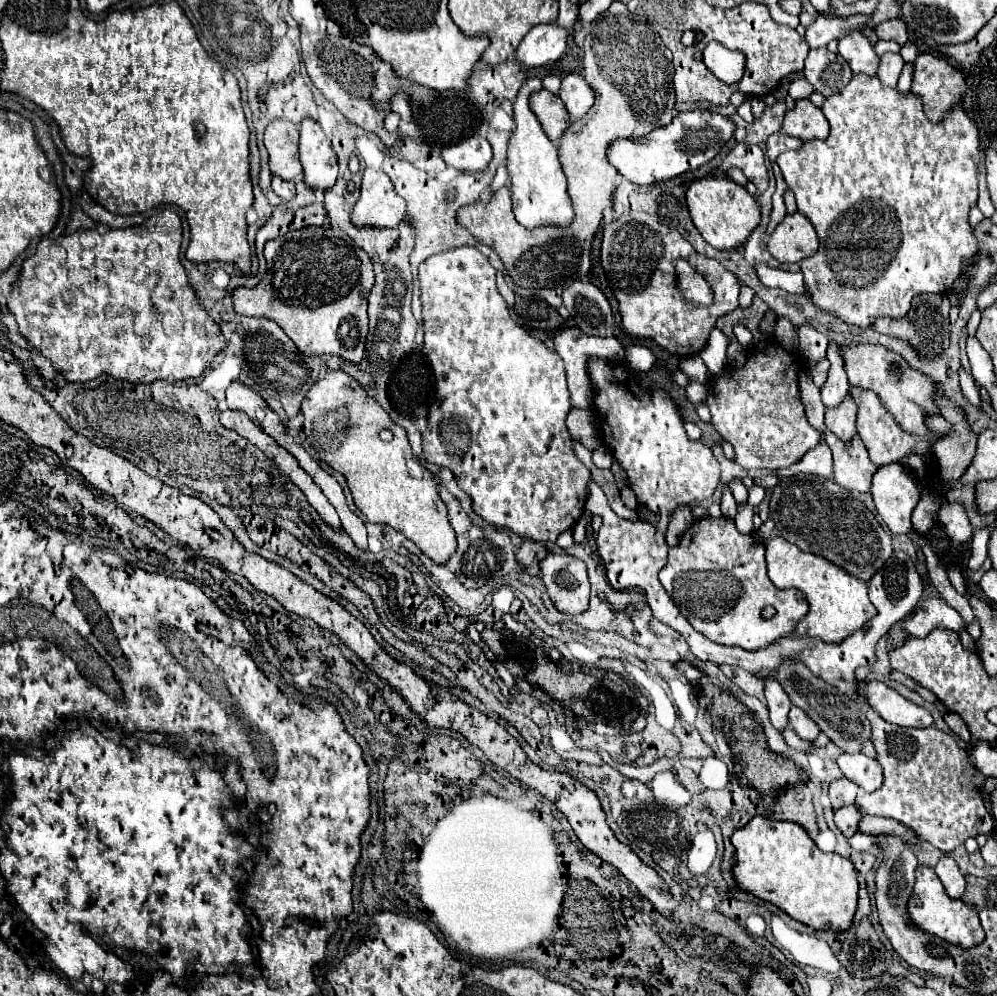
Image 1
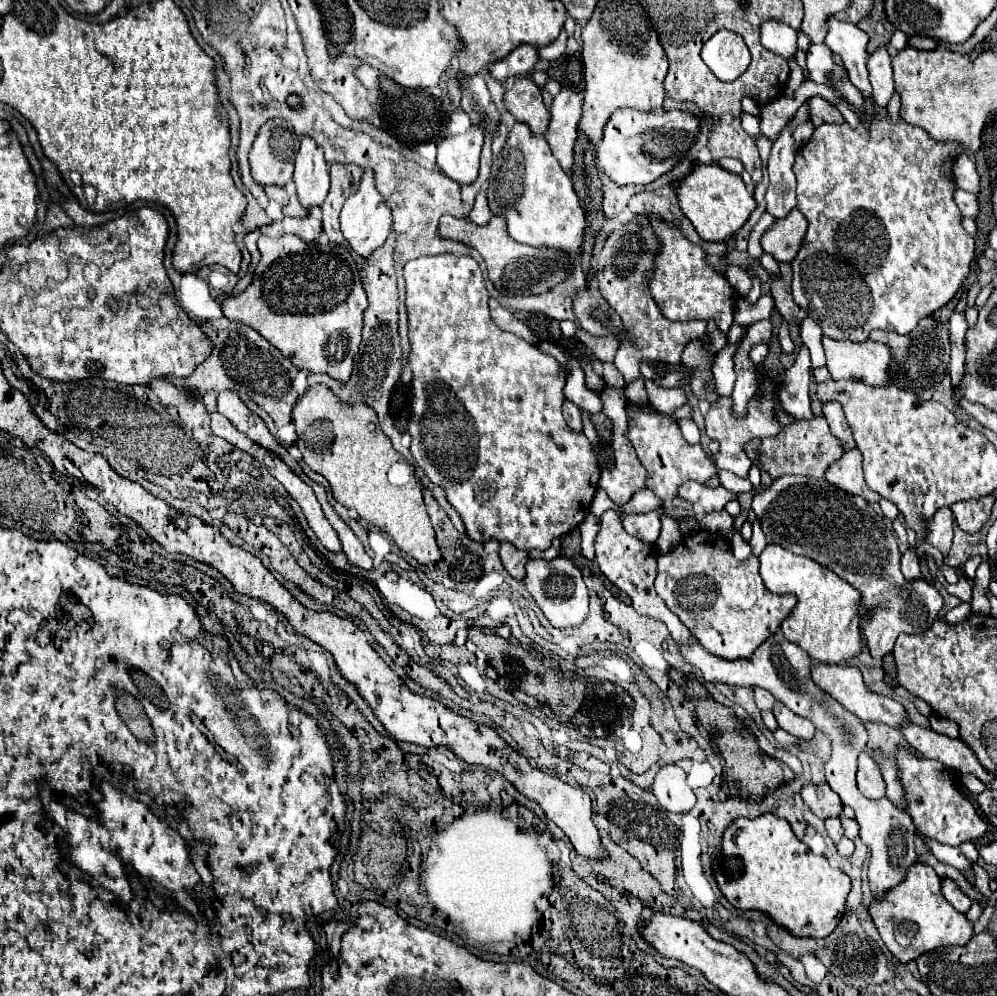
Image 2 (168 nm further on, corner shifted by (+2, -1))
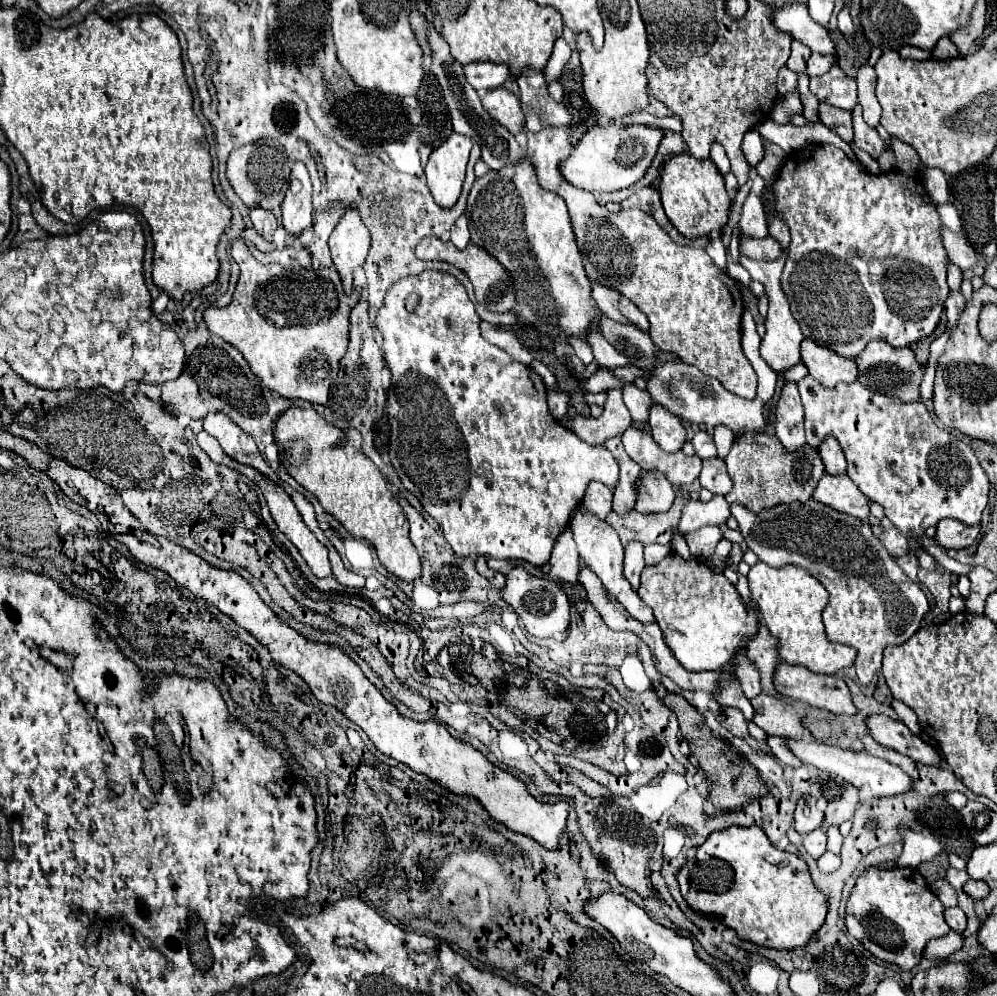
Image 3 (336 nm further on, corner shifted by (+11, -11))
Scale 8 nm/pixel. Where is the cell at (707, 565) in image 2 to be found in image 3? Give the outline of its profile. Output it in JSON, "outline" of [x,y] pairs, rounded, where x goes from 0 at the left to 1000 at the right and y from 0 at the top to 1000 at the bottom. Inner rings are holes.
{"outline":[[[673,554],[661,566],[647,568],[647,572],[643,574],[643,590],[639,596],[655,612],[655,618],[675,659],[681,663],[683,669],[687,669],[693,675],[723,673],[739,657],[739,653],[751,645],[751,641],[759,633],[761,618],[757,614],[751,616],[747,612],[747,606],[743,604],[737,588],[725,576],[715,576],[713,570],[699,560],[693,560],[689,564],[681,556]]]}

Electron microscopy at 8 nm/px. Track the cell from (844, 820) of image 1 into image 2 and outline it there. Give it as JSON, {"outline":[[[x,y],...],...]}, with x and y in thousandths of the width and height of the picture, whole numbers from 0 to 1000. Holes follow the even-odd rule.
{"outline":[[[839,819],[839,821],[828,821],[828,833],[830,833],[830,839],[841,847],[843,845],[843,841],[847,839],[847,835],[845,835],[845,827],[843,827],[843,821]]]}

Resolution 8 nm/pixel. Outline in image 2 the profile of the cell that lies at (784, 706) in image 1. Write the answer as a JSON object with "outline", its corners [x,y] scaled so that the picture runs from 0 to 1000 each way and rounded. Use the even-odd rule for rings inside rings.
{"outline":[[[756,691],[756,699],[758,699],[758,709],[762,713],[774,713],[778,707],[776,699],[772,695],[768,695],[766,691]]]}

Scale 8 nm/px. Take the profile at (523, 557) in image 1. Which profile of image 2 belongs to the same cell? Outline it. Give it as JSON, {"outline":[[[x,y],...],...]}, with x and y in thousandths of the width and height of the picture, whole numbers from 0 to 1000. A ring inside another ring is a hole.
{"outline":[[[504,544],[504,548],[502,548],[502,560],[504,560],[504,566],[506,566],[506,570],[510,572],[510,576],[512,576],[514,580],[526,582],[526,578],[528,578],[526,568],[528,568],[528,564],[532,562],[530,554],[516,550],[516,546]]]}

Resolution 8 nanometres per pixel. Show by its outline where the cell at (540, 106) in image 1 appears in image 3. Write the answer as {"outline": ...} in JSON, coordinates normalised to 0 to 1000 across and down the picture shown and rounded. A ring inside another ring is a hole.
{"outline":[[[505,86],[488,90],[482,96],[482,104],[486,108],[486,112],[498,120],[503,127],[507,127],[513,135],[521,135],[527,127],[527,114],[523,110],[521,98],[517,94],[513,94],[511,90],[507,90]]]}

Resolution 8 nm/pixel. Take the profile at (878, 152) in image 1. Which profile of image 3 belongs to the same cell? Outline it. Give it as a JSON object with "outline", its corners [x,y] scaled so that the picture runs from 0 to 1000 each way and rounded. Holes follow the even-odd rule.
{"outline":[[[823,145],[823,159],[817,161],[815,153],[811,149],[799,153],[799,155],[791,155],[789,163],[785,165],[779,181],[775,183],[777,189],[777,199],[779,199],[779,215],[783,215],[783,219],[787,223],[791,223],[791,231],[793,231],[793,247],[791,247],[791,259],[789,265],[785,269],[785,277],[783,277],[783,287],[785,293],[793,305],[793,315],[797,317],[797,321],[803,325],[805,337],[840,353],[842,357],[848,359],[860,359],[860,355],[864,355],[870,347],[870,343],[874,341],[888,341],[894,347],[902,349],[902,347],[912,347],[916,343],[920,343],[926,337],[936,335],[936,331],[940,329],[942,321],[944,321],[944,313],[948,309],[948,301],[952,295],[952,287],[950,287],[950,269],[948,269],[948,261],[950,261],[950,253],[946,249],[944,243],[944,235],[942,235],[942,215],[938,205],[934,203],[934,199],[930,197],[928,189],[922,184],[922,176],[917,177],[898,177],[898,171],[884,173],[884,175],[868,175],[858,163],[854,163],[846,151],[831,147],[831,145]]]}

